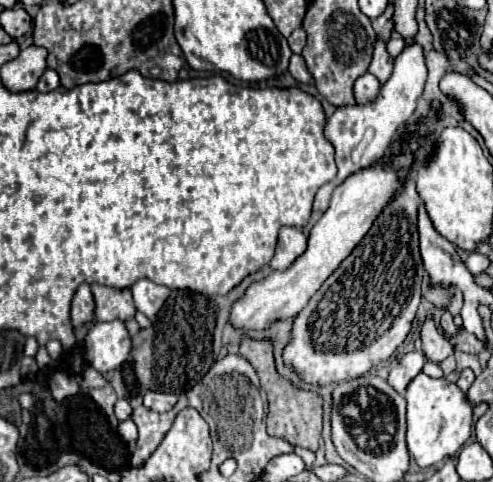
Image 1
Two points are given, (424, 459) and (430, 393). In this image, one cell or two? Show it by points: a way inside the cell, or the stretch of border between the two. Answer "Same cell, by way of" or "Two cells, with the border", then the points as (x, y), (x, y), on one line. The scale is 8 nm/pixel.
Same cell, by way of (427, 449)

